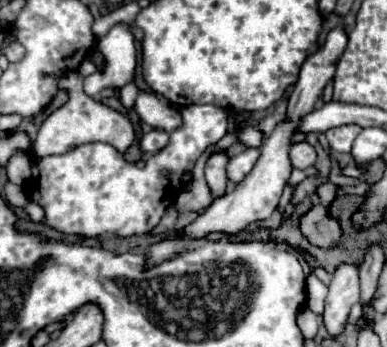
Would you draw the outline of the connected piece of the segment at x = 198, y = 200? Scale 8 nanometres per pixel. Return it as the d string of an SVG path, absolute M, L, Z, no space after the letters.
M209 147L197 161L195 169L193 169L193 183L191 183L191 189L189 191L183 191L179 197L177 197L177 203L175 207L179 211L203 211L211 205L213 201L213 195L211 195L211 189L203 177L203 165L207 161L207 155L211 153L213 147Z

